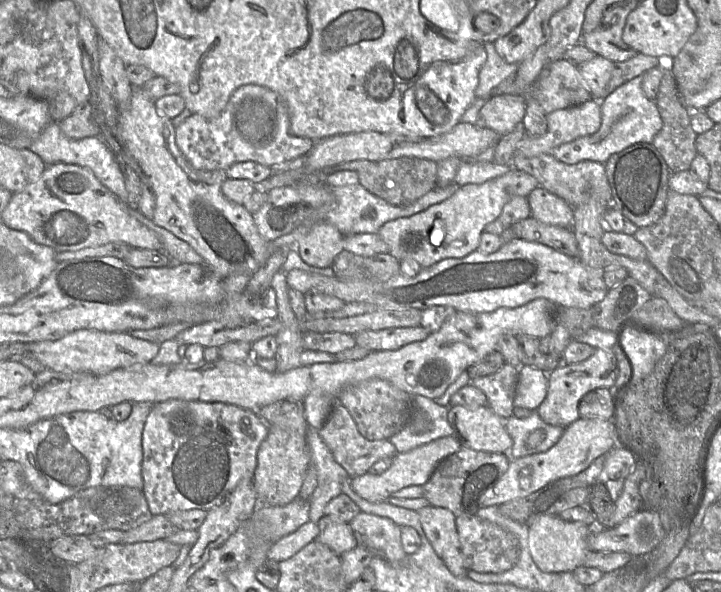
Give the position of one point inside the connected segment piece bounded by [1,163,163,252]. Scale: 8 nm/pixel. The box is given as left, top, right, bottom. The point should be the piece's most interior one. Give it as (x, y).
(67, 208)

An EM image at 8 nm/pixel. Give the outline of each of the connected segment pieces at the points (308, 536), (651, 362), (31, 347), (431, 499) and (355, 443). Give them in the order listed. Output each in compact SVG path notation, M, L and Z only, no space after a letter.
M306 522L296 531L276 541L268 550L267 558L276 562L282 562L294 556L303 547L316 540L320 529L318 524Z
M624 325L619 331L619 344L633 367L632 385L647 377L665 354L670 335L651 334Z
M80 329L54 340L29 342L27 354L44 367L60 372L87 372L104 374L112 370L150 363L157 355L160 344L134 337L129 332L102 332Z
M462 446L459 451L443 459L423 486L423 497L431 506L450 510L456 517L477 515L482 508L482 497L506 473L510 464L507 453L476 451Z
M340 403L333 405L330 415L319 432L334 459L346 470L350 478L369 472L372 466L380 459L394 457L397 454L395 446L389 439L369 440L364 437L359 432L348 409Z

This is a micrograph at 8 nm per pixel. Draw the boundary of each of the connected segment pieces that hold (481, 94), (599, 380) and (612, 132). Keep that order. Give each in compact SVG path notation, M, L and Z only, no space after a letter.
M485 42L484 47L487 58L479 72L479 82L475 90L476 100L488 99L499 83L515 77L518 70L518 64L509 64L500 57L493 42Z
M596 348L595 353L583 362L562 364L548 373L548 390L537 409L539 416L548 424L568 427L580 418L579 402L588 392L598 388L612 389L618 377L617 359L611 349Z
M638 76L616 88L605 98L598 100L601 107L601 126L599 130L588 136L580 137L571 142L558 146L552 155L560 162L565 164L576 164L581 161L589 160L605 164L608 159L616 153L623 151L636 143L652 143L654 137L661 130L663 122L655 101L647 98L642 91L643 76Z

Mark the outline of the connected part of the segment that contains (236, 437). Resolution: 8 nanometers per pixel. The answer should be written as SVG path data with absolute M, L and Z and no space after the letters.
M169 399L151 409L142 434L143 493L152 515L201 509L220 505L243 480L252 480L257 452L267 437L269 425L256 413L223 402Z

